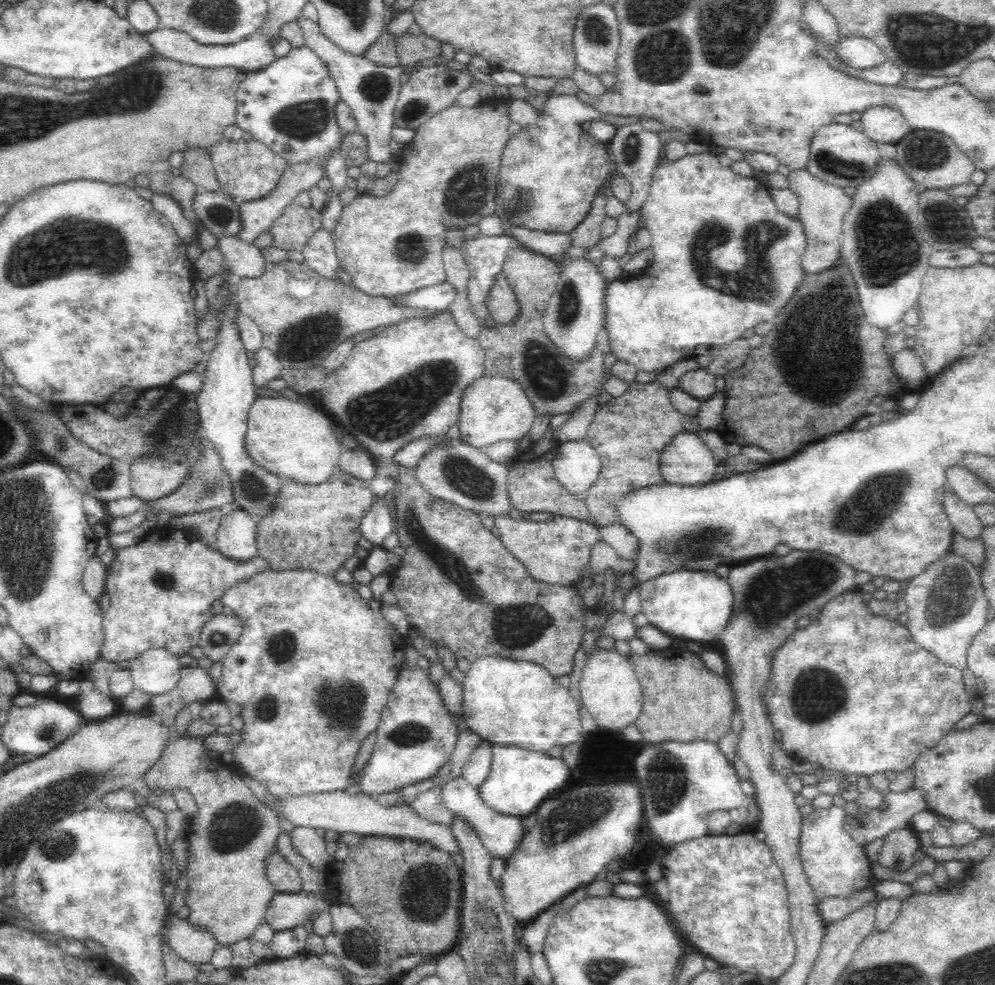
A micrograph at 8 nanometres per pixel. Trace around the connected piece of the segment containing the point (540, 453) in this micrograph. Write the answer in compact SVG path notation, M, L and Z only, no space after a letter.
M539 439L520 452L508 471L507 490L514 509L522 513L554 513L562 517L576 518L591 524L597 531L600 527L590 516L584 498L576 498L558 482L553 471L553 460L560 442L556 439Z

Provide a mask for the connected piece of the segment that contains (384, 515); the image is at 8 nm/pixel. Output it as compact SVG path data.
M384 497L374 500L371 510L361 519L361 536L370 540L374 547L382 547L382 540L395 532L394 513L394 506L390 508Z

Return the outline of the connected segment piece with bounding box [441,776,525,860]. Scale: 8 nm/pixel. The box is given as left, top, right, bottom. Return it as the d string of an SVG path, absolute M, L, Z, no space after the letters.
M462 776L441 785L442 804L453 814L465 820L471 829L480 837L483 845L493 858L508 860L509 856L518 848L522 840L524 829L522 830L522 819L518 816L505 815L496 812L492 807L488 807L480 793L473 786L470 786Z

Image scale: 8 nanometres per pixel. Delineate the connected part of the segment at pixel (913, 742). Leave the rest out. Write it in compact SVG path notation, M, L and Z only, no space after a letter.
M857 589L846 591L832 598L830 602L824 604L816 620L812 620L809 626L797 629L791 636L788 636L786 642L775 650L771 658L769 677L761 695L773 729L778 730L782 736L780 743L783 749L795 760L816 762L827 770L844 775L869 777L888 771L902 773L913 766L920 754L932 748L944 735L950 733L961 718L970 714L972 710L970 700L973 695L965 688L962 670L940 662L929 650L914 642L906 625L902 625L898 620L890 621L874 614L860 595L861 591Z

